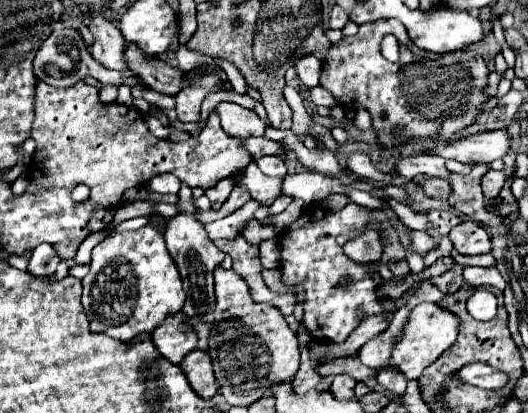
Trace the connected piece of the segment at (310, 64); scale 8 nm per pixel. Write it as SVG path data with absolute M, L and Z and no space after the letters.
M313 55L303 57L301 61L297 61L295 65L299 79L303 81L305 87L315 87L319 85L319 75L321 75L321 61Z

